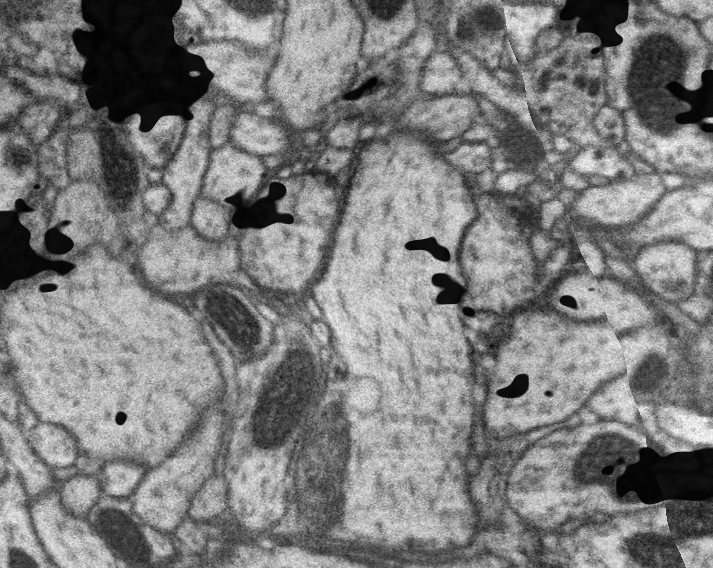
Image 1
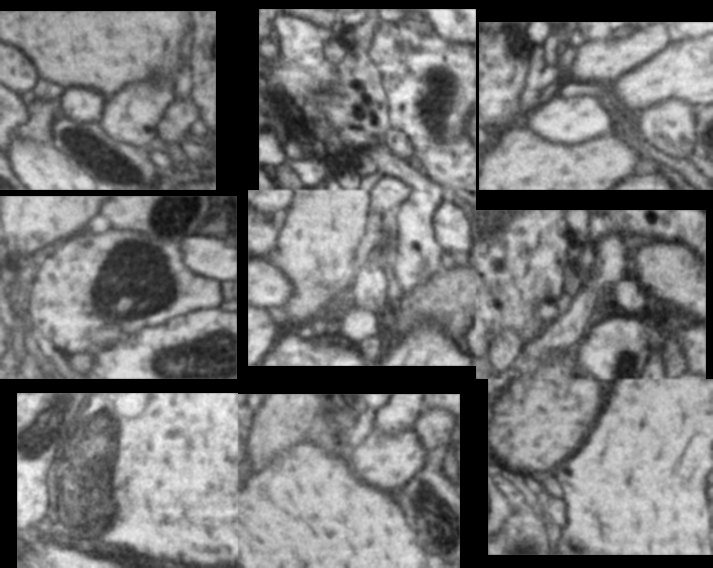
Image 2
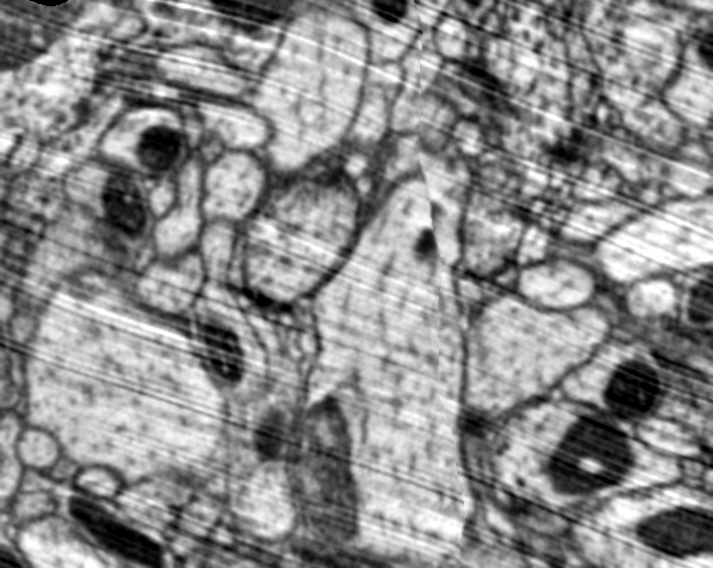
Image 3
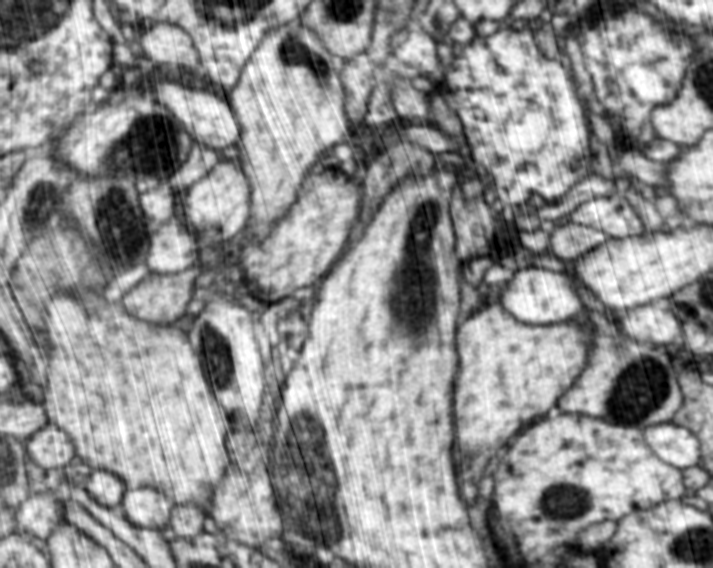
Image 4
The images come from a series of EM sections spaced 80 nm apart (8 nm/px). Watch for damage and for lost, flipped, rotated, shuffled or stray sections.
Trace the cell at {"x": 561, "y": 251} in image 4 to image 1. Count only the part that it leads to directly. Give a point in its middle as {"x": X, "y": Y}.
{"x": 620, "y": 204}

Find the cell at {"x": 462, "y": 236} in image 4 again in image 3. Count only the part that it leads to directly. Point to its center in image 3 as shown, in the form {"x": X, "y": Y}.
{"x": 491, "y": 236}

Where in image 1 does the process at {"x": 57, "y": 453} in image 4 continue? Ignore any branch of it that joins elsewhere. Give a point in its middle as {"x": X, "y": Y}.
{"x": 56, "y": 446}

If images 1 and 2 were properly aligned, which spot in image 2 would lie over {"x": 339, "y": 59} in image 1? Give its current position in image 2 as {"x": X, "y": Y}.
{"x": 351, "y": 206}

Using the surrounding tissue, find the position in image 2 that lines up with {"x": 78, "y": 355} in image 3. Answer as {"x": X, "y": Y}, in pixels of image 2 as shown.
{"x": 294, "y": 532}

